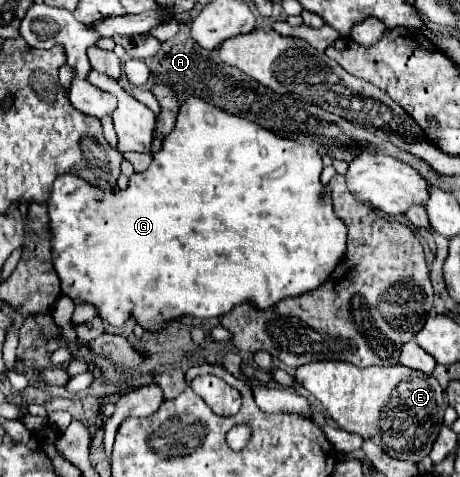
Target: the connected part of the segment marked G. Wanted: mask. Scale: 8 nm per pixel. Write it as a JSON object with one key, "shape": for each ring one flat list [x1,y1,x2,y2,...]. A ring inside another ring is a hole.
{"shape":[[188,97,180,107,176,127,168,137,164,137,162,149,154,153,150,167,142,173,134,173,124,191,94,189,94,185,82,181,82,177,74,177,72,173,64,173,58,177,58,181,54,181,50,201,46,201,46,205,50,217,50,233,54,233,54,269,58,269,58,277,62,281,62,293,76,305,88,303,96,307,100,319,112,327,122,327,128,317,132,317,142,329,160,333,168,323,186,315,200,319,220,317,246,301,258,309,268,309,286,297,298,297,298,293,318,289,318,285,330,277,334,265,342,261,342,253,346,251,346,223,336,217,330,205,330,193,326,193,326,185,320,181,322,171,321,155,312,146,300,145,294,139,276,137,276,133,254,125,254,121,246,121,244,117,234,117,222,109,214,109,200,97]]}

